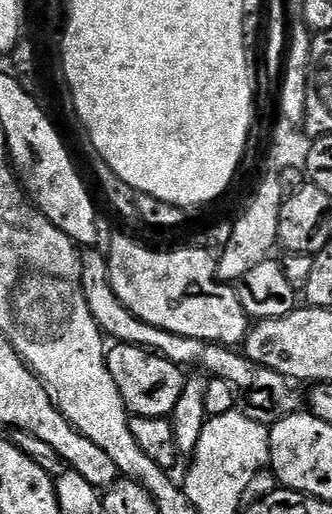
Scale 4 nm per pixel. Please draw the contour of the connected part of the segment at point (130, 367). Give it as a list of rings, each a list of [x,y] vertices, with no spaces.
[[[119,342],[111,345],[106,351],[108,372],[112,372],[112,380],[120,390],[127,411],[133,416],[149,418],[169,418],[176,408],[176,400],[180,400],[180,392],[186,387],[187,375],[183,367],[172,364],[172,360],[164,360],[164,356],[153,354],[143,346],[133,346]]]

